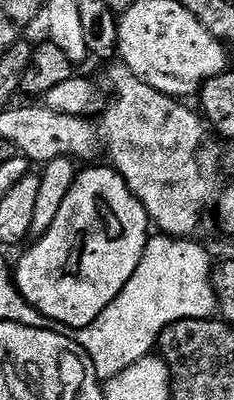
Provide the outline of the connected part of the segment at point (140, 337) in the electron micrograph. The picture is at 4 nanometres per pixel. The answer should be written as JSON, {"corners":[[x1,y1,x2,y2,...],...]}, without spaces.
{"corners":[[167,235,149,236,142,259,138,263,138,271,130,275,130,283,122,287,118,299,94,319,86,328,75,334,76,344,83,347,86,355,96,368,96,376,106,383,115,373,121,373,126,367,138,363,138,359,149,356,157,348,157,341,163,329,175,321,196,318,206,320,217,312,216,295,211,292,214,260,196,242,196,239,177,239]]}

